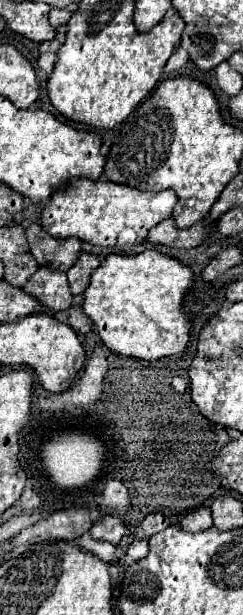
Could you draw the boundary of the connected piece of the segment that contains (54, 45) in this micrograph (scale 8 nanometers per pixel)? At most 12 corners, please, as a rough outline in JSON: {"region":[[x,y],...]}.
{"region":[[57,28],[53,40],[41,42],[41,54],[57,52],[65,42],[67,28]]}

